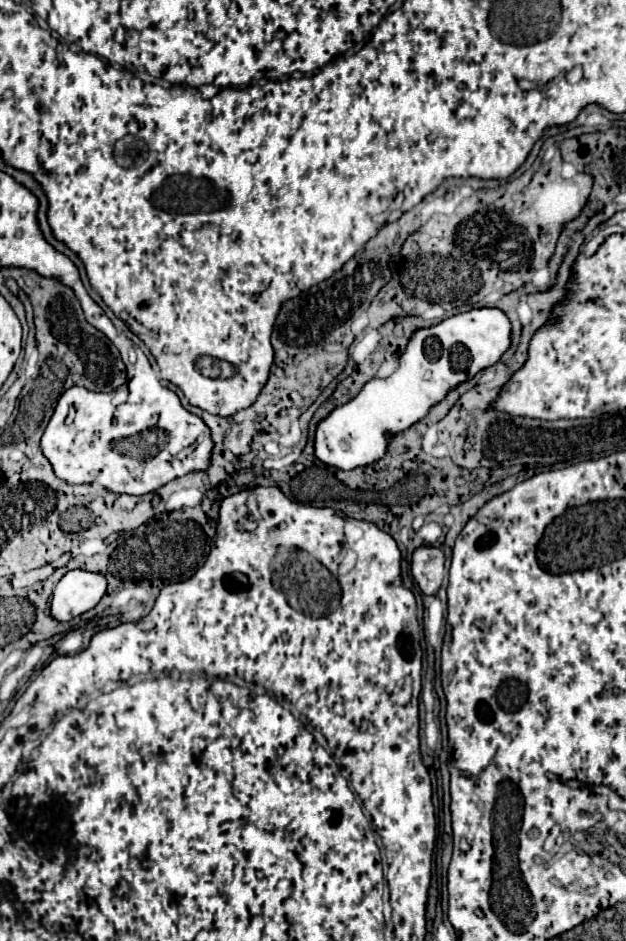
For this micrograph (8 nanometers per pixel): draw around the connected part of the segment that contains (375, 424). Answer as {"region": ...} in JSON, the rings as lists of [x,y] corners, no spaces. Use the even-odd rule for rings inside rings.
{"region":[[[471,309],[435,327],[419,329],[401,355],[399,369],[391,377],[369,381],[353,401],[337,407],[317,425],[315,455],[325,465],[343,471],[375,463],[387,451],[387,433],[397,435],[421,421],[447,393],[471,381],[479,371],[495,365],[509,345],[511,323],[499,309]]]}

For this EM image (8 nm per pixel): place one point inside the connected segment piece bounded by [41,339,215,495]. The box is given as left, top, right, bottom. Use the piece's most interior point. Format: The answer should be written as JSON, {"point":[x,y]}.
{"point":[89,439]}

